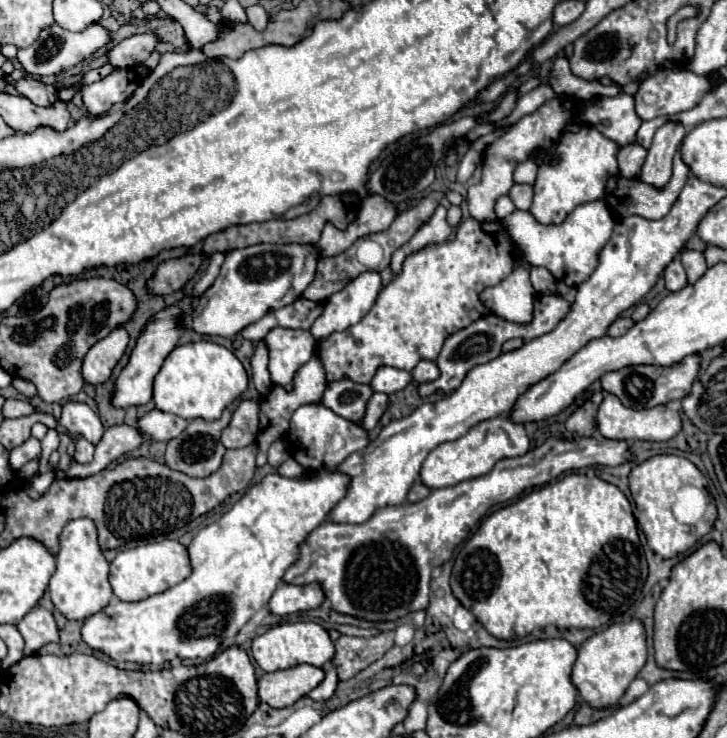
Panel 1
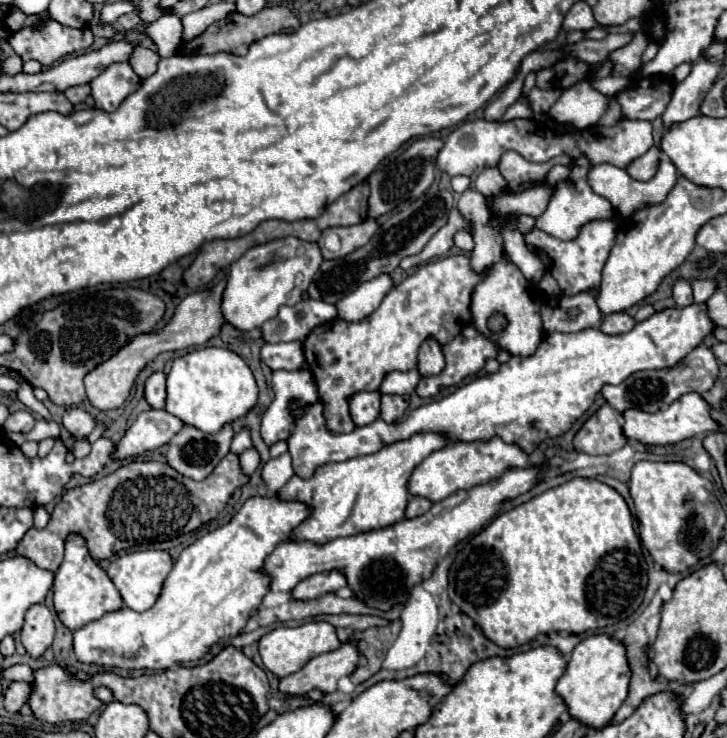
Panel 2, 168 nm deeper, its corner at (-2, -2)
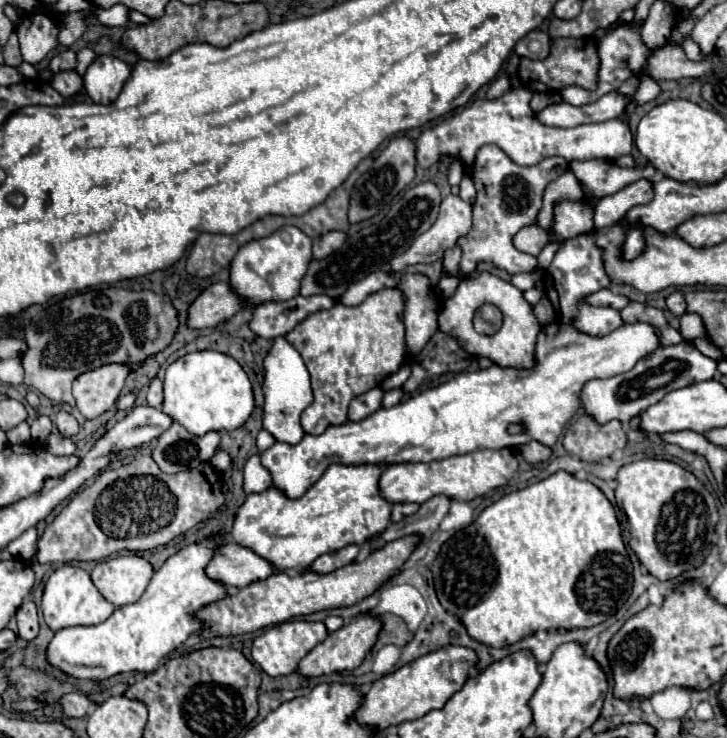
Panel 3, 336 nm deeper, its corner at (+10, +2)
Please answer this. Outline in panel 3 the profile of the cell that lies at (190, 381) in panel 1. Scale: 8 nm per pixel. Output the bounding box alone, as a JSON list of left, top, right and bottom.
[162,351,254,435]

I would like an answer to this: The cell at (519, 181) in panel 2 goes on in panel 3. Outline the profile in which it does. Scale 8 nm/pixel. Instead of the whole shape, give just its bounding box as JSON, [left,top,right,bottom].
[458,145,568,275]

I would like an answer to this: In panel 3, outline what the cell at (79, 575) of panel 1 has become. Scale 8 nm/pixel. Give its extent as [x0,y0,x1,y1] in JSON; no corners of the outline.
[42,565,114,631]

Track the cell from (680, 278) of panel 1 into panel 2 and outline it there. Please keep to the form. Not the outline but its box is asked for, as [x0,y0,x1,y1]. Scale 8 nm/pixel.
[674,279,692,307]

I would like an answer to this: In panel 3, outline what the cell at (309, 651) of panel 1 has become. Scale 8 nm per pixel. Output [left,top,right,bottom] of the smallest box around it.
[252,621,328,677]

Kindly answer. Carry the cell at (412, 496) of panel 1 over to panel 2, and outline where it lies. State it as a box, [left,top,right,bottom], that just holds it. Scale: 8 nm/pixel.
[406,497,432,519]

